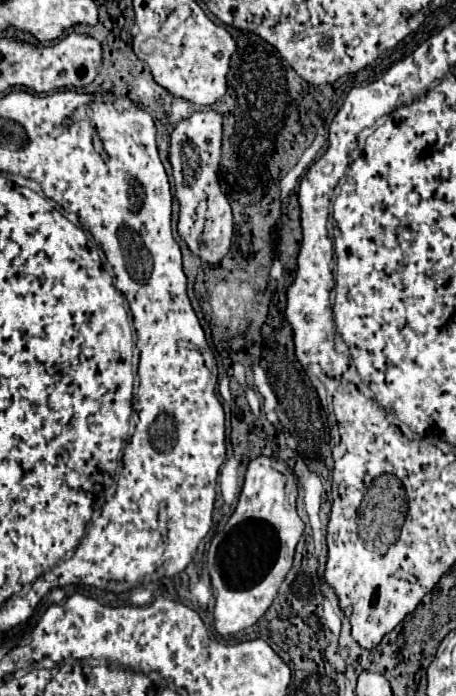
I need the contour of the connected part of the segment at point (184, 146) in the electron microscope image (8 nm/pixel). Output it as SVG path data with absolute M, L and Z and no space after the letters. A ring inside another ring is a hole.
M213 110L209 112L195 112L193 116L181 120L173 134L171 134L171 148L169 148L169 160L173 166L173 178L175 178L175 196L179 200L181 212L179 212L179 236L185 240L189 250L203 258L209 264L221 262L221 258L230 251L233 236L233 214L227 196L221 192L217 170L217 150L221 148L221 116ZM207 204L205 214L205 226L201 234L193 232L193 226L197 222L199 208Z

